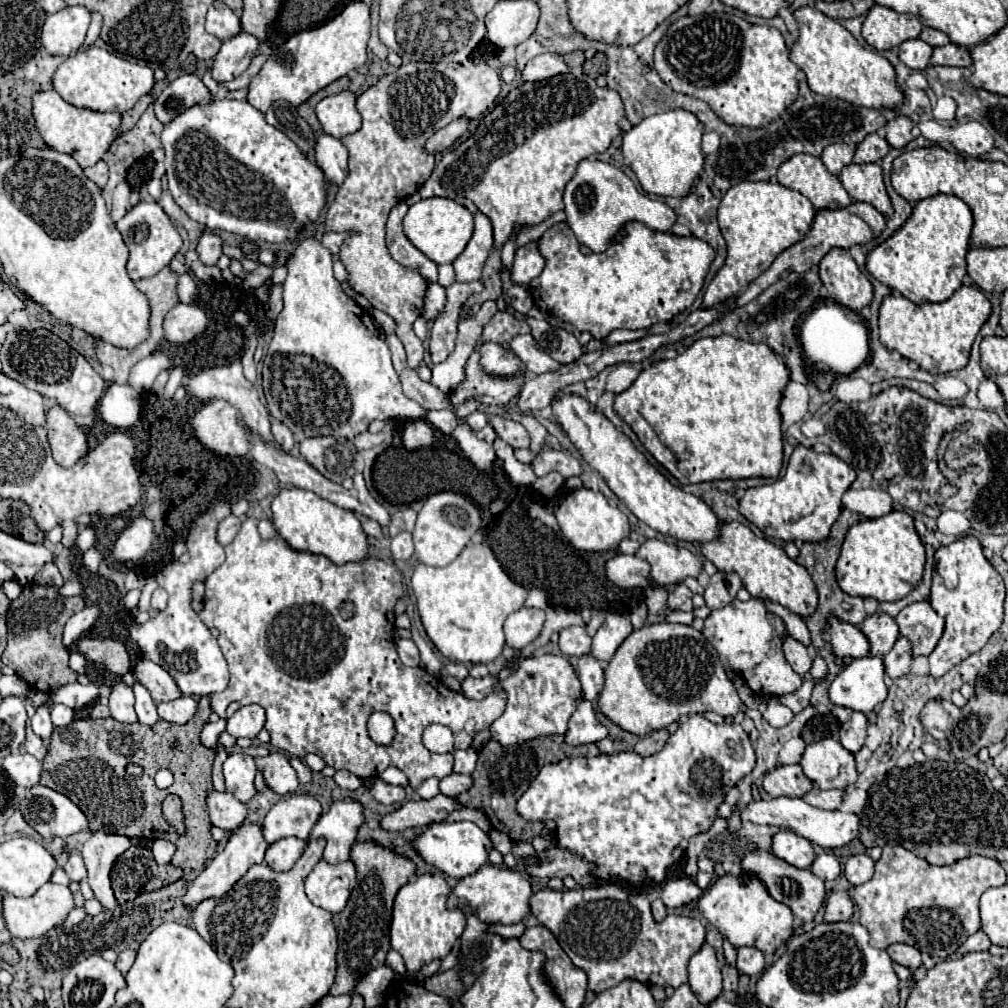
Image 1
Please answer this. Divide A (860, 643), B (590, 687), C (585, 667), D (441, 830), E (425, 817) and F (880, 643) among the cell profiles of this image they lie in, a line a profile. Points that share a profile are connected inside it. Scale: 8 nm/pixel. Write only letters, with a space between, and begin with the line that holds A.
A
B C
D
E
F

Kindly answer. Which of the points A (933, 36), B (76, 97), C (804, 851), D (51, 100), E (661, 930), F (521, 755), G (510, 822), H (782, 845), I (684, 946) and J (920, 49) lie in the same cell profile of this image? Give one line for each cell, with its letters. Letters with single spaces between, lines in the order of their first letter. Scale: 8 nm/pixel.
A
B
C H
D
E I
F G
J

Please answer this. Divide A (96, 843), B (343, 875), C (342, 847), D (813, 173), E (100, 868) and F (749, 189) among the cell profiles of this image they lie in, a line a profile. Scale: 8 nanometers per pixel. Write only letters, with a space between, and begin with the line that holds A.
A E
B
C
D
F

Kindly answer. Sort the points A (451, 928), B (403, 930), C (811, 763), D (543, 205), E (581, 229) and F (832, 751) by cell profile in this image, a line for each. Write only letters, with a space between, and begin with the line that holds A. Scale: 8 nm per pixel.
A B
C F
D
E

